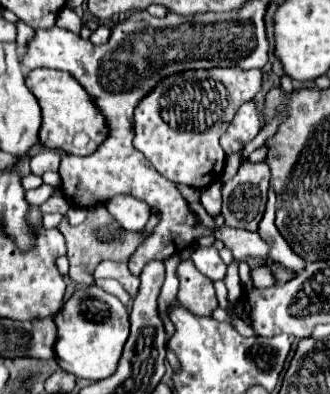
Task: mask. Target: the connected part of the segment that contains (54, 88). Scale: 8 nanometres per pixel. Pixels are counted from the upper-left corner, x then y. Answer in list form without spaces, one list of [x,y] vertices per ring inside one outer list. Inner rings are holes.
[[[49,68],[33,70],[27,74],[27,86],[31,86],[31,92],[41,106],[43,126],[39,132],[39,142],[43,146],[51,150],[61,150],[65,154],[89,156],[107,138],[105,116],[99,112],[95,100],[87,94],[87,90],[79,82],[75,82],[75,78],[71,78],[71,74]],[[77,136],[81,142],[77,142]]]

